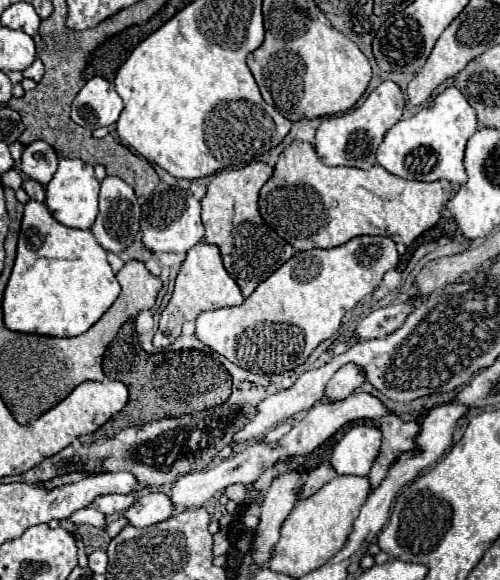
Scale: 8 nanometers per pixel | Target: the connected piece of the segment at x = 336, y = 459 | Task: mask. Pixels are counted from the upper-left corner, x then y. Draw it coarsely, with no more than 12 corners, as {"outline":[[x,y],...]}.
{"outline":[[357,425],[331,455],[339,475],[367,477],[381,429]]}

